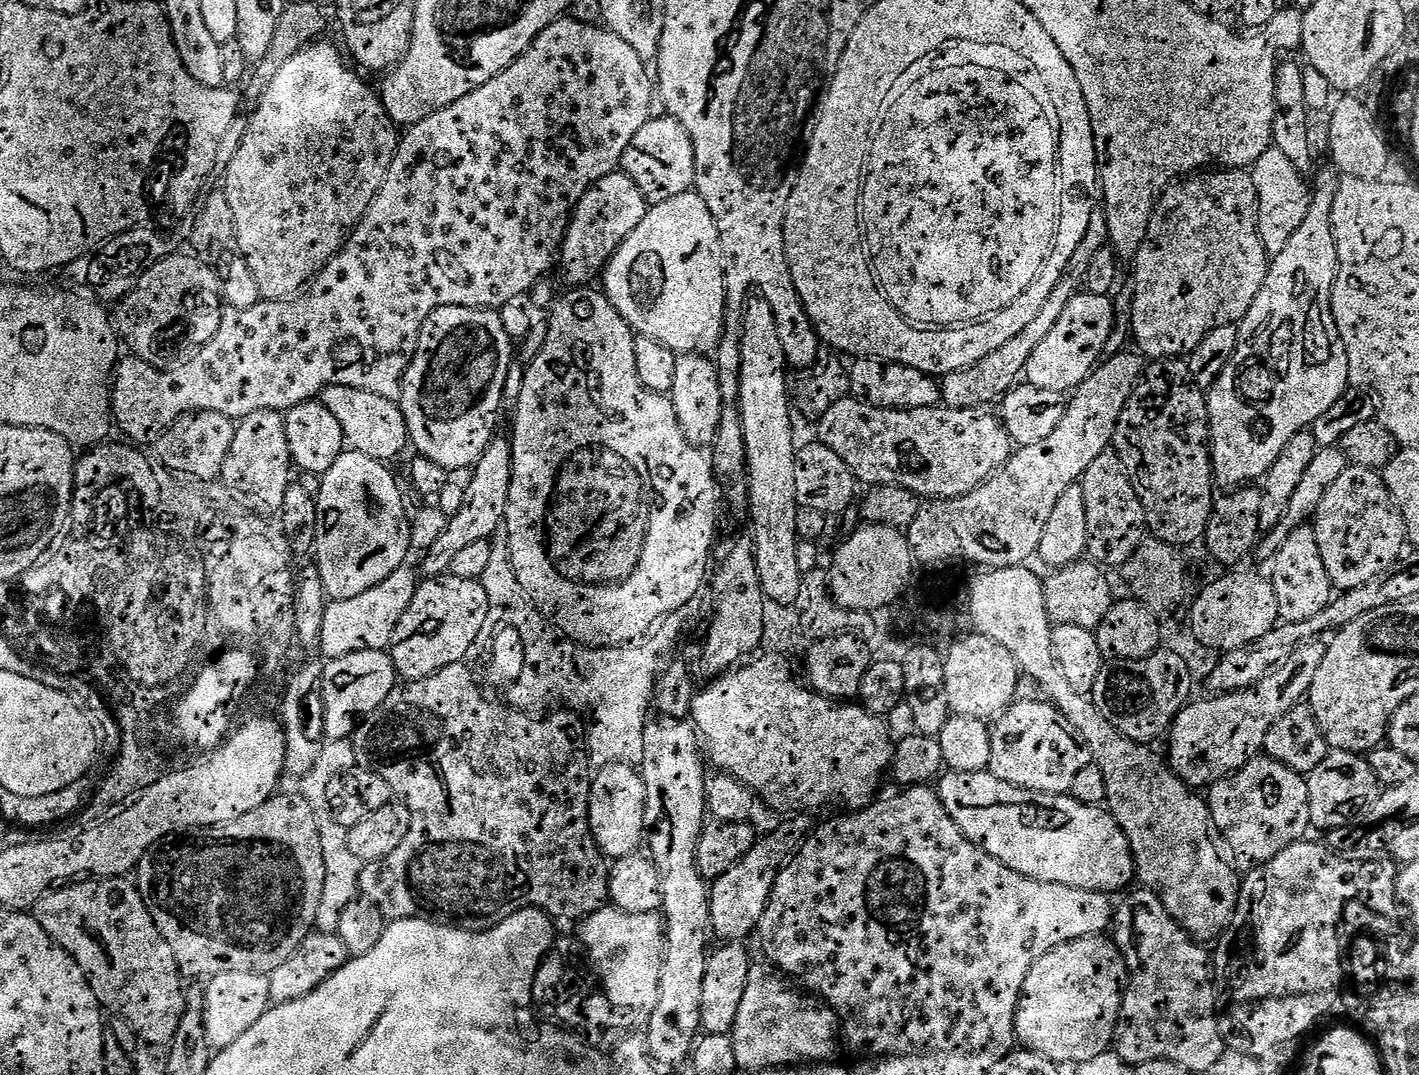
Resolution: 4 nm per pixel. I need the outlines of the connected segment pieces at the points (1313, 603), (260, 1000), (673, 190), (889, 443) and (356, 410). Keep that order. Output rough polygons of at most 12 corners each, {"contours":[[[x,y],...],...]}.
{"contours":[[[1315,527],[1281,542],[1270,579],[1283,623],[1334,598]],[[217,972],[204,1035],[231,1046],[273,1003],[262,972]],[[647,120],[620,159],[652,204],[693,191],[690,134]],[[845,398],[819,421],[861,485],[966,494],[1014,445],[978,408]],[[350,386],[321,392],[345,445],[392,462],[407,446],[396,400]]]}

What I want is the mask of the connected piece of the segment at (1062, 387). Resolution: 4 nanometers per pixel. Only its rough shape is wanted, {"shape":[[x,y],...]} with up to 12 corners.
{"shape":[[1077,294],[1030,354],[1027,383],[1068,394],[1101,363],[1108,296]]}

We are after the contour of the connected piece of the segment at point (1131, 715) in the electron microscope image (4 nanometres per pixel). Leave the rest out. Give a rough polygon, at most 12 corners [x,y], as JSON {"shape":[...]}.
{"shape":[[1157,650],[1109,663],[1090,699],[1126,738],[1152,742],[1193,678]]}

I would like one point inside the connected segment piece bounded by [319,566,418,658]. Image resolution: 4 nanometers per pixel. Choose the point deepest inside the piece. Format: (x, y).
(368, 623)

